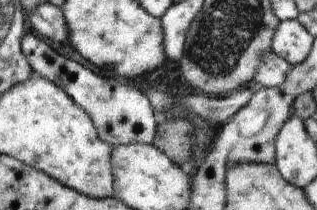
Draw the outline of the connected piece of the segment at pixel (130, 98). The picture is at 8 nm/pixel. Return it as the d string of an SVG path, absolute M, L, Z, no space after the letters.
M27 34L22 46L23 53L26 60L30 62L33 72L38 76L46 77L58 88L65 90L89 114L102 141L114 147L132 143L154 145L155 116L153 116L153 108L151 108L149 100L137 88L131 88L129 84L121 84L114 74L111 78L105 78L105 76L99 76L99 74L91 72L89 68L77 64L75 60L67 60L67 58L59 56L51 46L47 46L43 40L39 40L31 34Z

